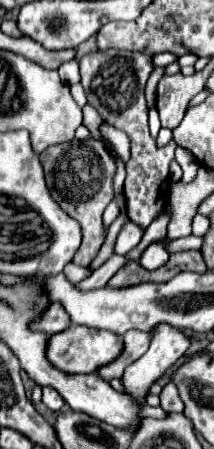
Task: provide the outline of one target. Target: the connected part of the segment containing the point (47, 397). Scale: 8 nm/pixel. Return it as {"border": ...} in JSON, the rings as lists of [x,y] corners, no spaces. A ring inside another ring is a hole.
{"border":[[[42,388],[42,402],[50,408],[50,410],[60,410],[64,406],[62,396],[54,390],[54,388]]]}

